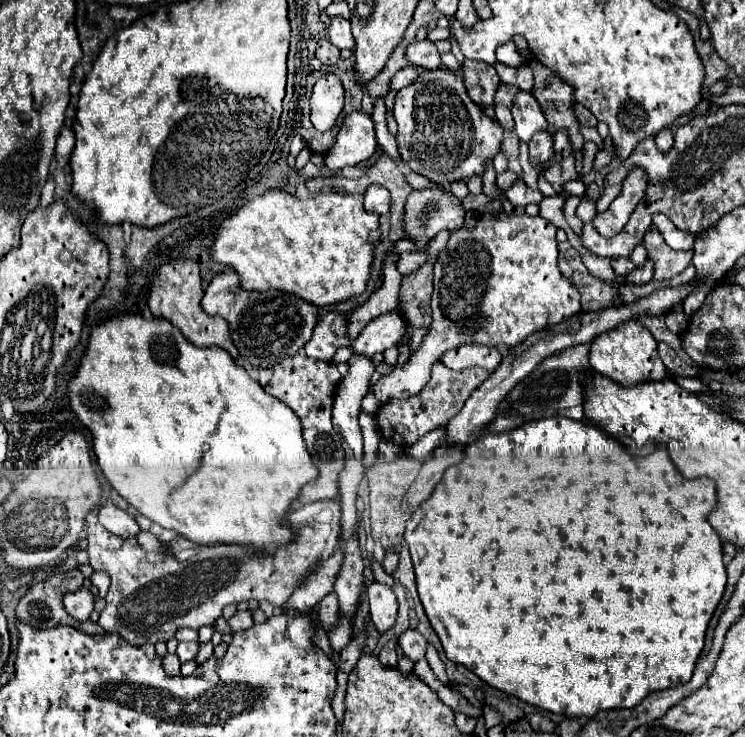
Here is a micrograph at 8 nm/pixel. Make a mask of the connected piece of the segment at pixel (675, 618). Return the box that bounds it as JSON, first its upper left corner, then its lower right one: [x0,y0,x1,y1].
[404,415,726,717]

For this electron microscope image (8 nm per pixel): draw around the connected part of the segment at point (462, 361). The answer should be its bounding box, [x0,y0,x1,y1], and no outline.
[440,343,502,373]

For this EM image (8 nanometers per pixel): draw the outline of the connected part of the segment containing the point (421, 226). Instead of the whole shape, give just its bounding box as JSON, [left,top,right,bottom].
[402,185,466,251]

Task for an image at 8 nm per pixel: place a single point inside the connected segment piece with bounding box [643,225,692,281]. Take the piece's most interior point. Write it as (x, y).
(668, 263)

